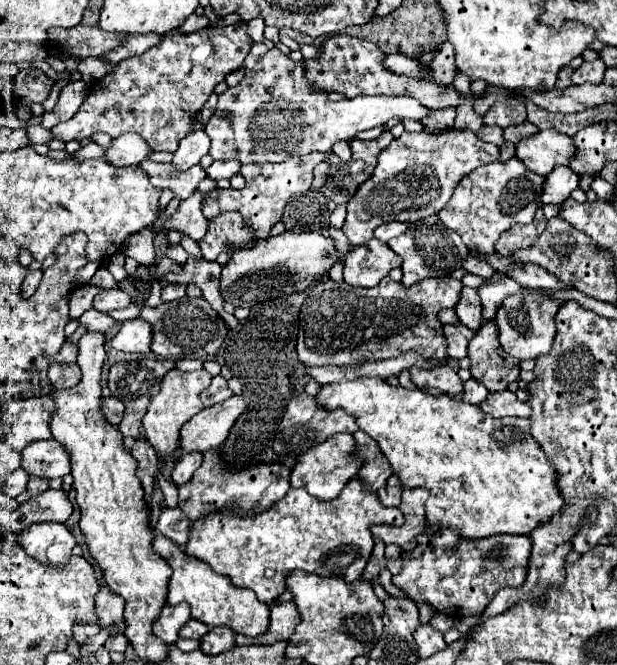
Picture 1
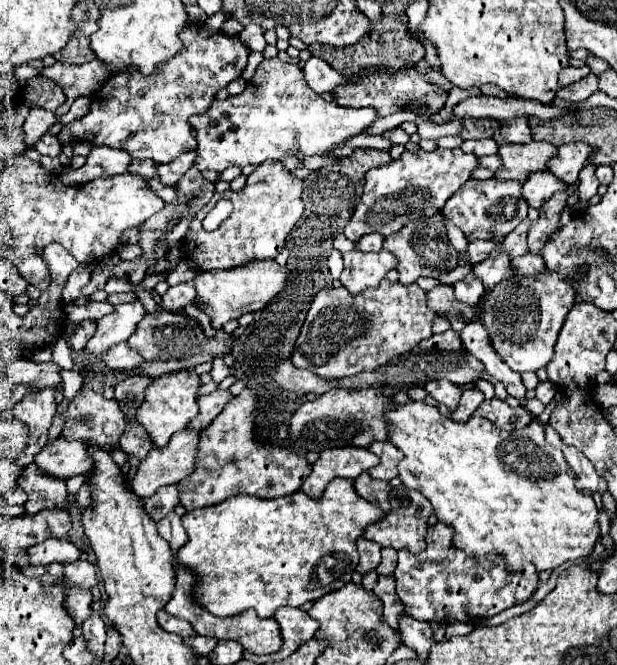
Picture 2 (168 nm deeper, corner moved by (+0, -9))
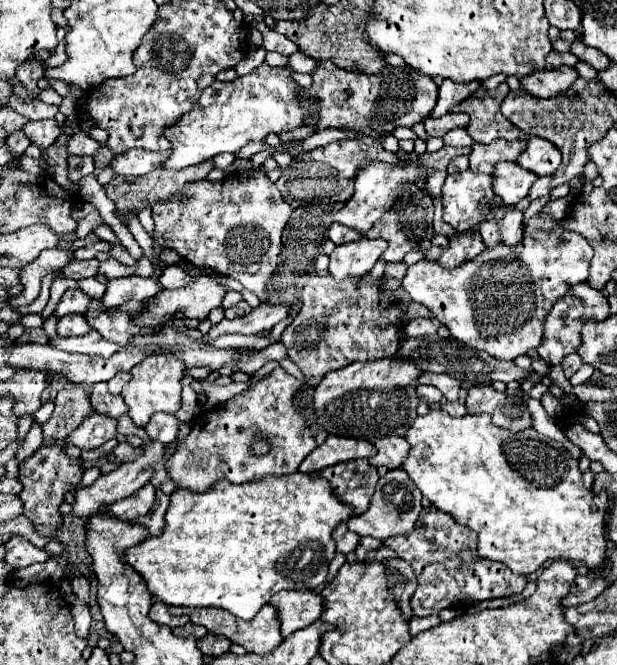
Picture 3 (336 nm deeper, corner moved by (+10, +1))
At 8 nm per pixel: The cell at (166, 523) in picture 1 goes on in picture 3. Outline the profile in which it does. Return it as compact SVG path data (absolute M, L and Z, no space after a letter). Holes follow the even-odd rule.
M158 490L158 492L156 492L156 504L154 504L154 508L152 508L146 516L140 516L140 518L134 520L134 522L144 524L144 526L148 528L150 536L158 536L160 532L164 532L164 514L166 514L168 502L170 502L168 496L166 496L162 490Z

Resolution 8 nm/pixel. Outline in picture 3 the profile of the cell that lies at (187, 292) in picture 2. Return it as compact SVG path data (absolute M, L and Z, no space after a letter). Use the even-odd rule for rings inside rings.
M168 266L168 268L164 268L164 272L160 274L158 280L160 280L162 288L182 288L188 282L188 276L180 266Z

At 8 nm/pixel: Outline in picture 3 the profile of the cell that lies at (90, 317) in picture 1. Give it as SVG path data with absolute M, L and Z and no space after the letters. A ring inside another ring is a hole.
M72 314L72 316L62 316L58 320L58 334L64 338L70 336L82 336L90 332L90 324L86 322L86 318L82 314Z

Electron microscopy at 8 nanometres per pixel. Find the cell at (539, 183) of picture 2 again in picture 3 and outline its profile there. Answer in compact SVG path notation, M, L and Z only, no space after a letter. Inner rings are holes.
M500 162L494 170L494 192L506 206L512 206L528 196L530 186L538 180L534 172L520 168L516 162Z

